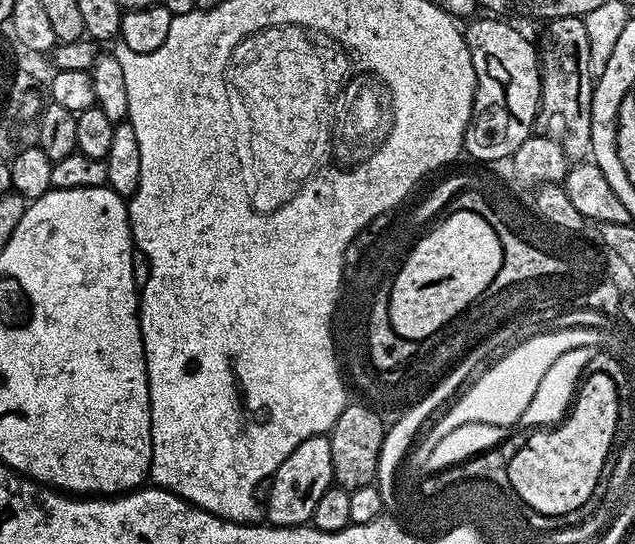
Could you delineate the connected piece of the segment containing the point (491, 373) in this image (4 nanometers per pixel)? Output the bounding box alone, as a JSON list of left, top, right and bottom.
[415,325,607,464]

